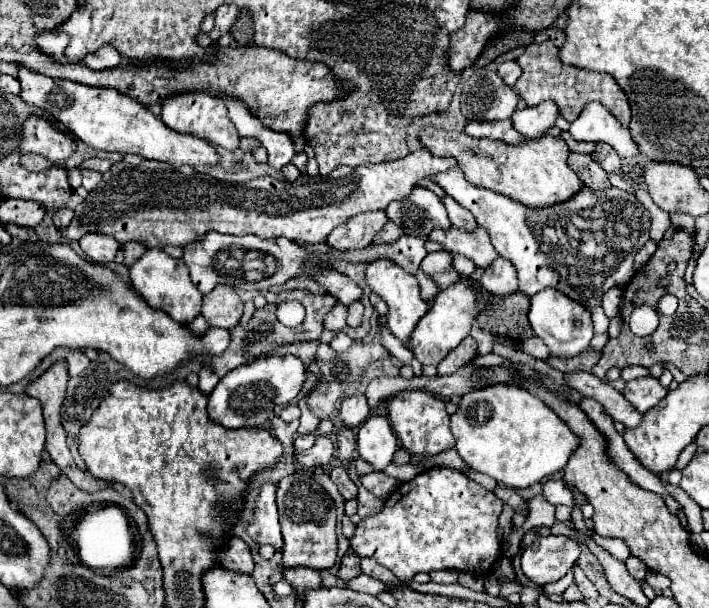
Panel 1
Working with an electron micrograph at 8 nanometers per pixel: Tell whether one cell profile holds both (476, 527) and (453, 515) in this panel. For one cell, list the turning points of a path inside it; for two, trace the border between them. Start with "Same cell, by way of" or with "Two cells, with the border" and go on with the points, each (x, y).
Same cell, by way of (462, 524)

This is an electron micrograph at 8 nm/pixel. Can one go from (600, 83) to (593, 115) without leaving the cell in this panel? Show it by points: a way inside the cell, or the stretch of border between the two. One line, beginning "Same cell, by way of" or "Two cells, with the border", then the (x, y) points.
Two cells, with the border (571, 123), (576, 120), (580, 112), (589, 103), (600, 103), (620, 121), (623, 127), (629, 127)

